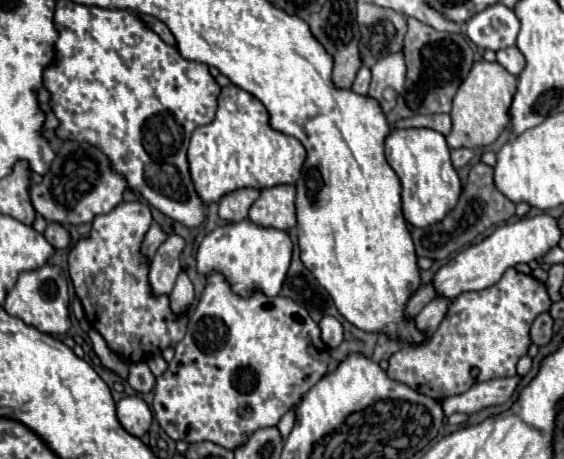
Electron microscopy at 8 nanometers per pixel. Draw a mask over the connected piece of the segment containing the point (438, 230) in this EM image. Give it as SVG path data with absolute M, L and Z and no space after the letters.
M477 163L469 171L467 185L461 191L459 203L455 205L455 209L449 211L445 219L441 219L439 223L435 223L431 227L425 227L425 229L413 227L411 229L415 251L419 257L429 257L433 261L447 259L451 253L467 247L477 235L487 231L491 225L505 223L513 215L515 215L515 203L509 201L503 193L499 193L497 187L493 185L493 169L485 163Z

